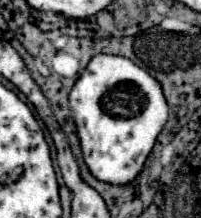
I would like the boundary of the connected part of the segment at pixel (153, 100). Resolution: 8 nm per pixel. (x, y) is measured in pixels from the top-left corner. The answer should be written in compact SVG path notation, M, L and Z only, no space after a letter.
M120 55L92 57L70 91L70 107L88 169L96 179L116 185L136 179L168 119L160 83Z

